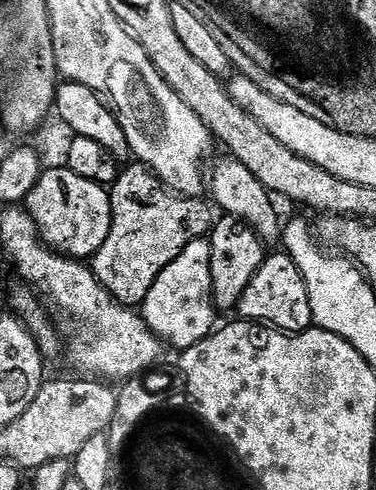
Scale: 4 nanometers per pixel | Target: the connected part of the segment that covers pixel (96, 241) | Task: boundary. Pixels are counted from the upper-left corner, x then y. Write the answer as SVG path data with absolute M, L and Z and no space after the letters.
M68 166L44 170L41 180L29 195L27 210L42 239L53 250L78 261L92 260L103 241L107 241L107 233L111 233L113 214L109 191L100 183L79 177L79 173Z

